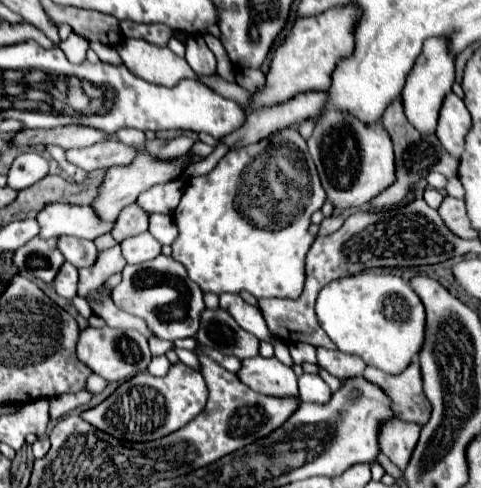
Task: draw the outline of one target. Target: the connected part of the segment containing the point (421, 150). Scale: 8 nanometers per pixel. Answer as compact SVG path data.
M397 96L385 110L383 118L381 118L383 126L389 130L391 138L393 138L393 146L395 146L395 164L397 164L397 182L393 186L389 186L387 190L383 190L377 198L373 198L369 204L373 210L391 210L395 208L403 198L405 194L409 192L411 184L417 182L423 174L427 176L429 174L429 168L439 168L439 174L447 176L447 178L453 178L457 176L457 166L459 166L459 160L453 158L447 150L443 150L439 138L435 134L421 134L419 130L413 130L413 126L409 126L409 120L405 118L405 112L403 112L403 106L401 106L401 96Z

